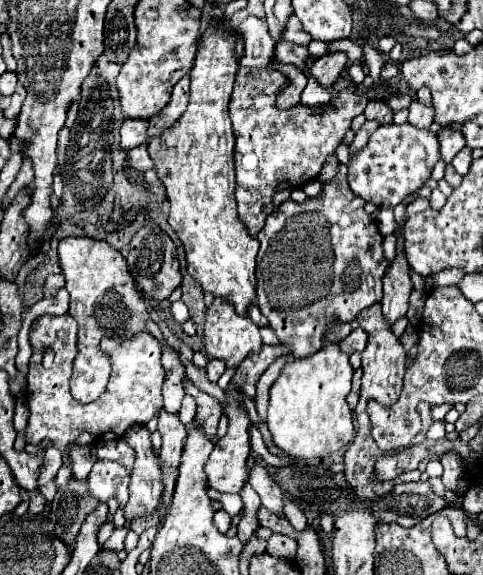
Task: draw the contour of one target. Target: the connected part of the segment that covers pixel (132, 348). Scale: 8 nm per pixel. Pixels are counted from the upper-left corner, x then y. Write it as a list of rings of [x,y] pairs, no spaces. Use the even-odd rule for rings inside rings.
[[[70,314],[64,316],[38,316],[30,328],[30,346],[32,358],[26,376],[26,404],[30,410],[28,428],[26,428],[26,442],[40,446],[42,442],[52,442],[58,450],[64,452],[64,464],[70,466],[68,450],[72,444],[92,446],[104,440],[118,440],[126,434],[128,428],[140,426],[152,420],[156,410],[162,406],[162,382],[164,382],[164,368],[160,362],[162,344],[150,332],[136,332],[130,338],[102,338],[102,350],[112,360],[112,376],[110,384],[104,394],[90,404],[80,404],[70,396],[70,368],[76,348],[76,332],[78,324]],[[46,348],[54,350],[54,364],[52,368],[42,368],[40,360]]]

